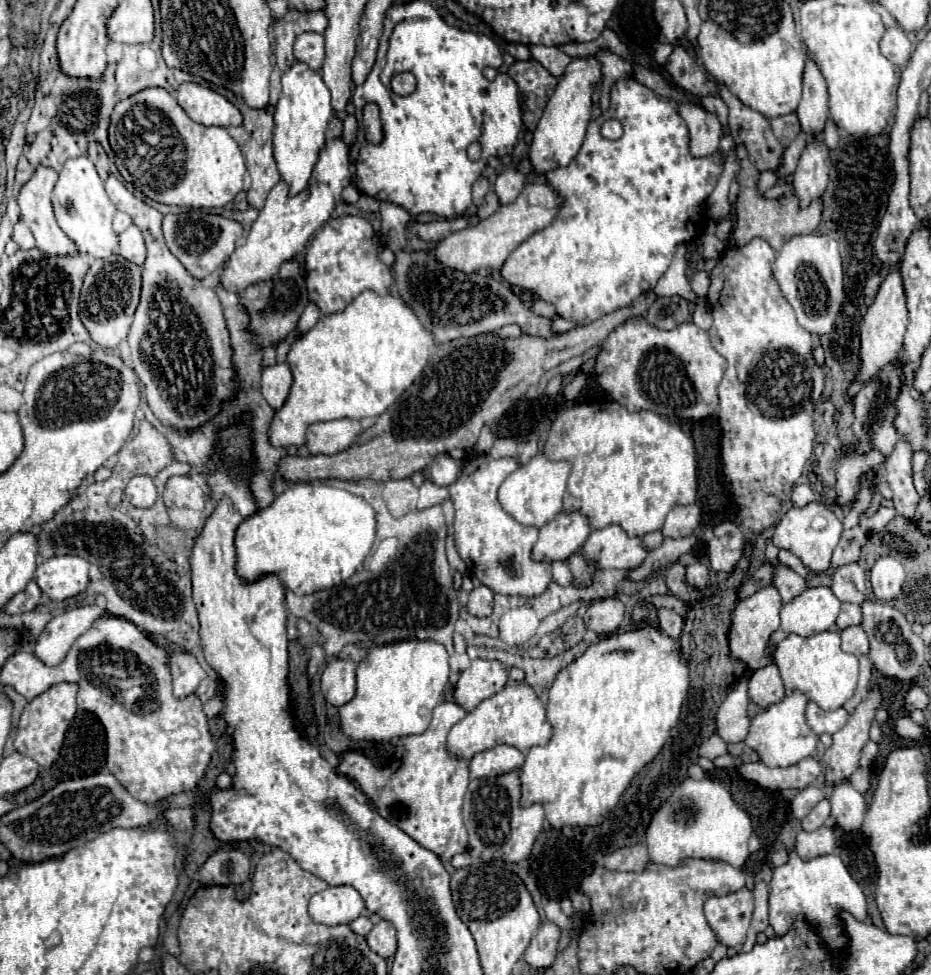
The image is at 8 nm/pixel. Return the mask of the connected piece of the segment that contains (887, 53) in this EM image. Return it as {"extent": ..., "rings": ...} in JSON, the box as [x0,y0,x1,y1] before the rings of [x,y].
{"extent":[880,27,912,67],"rings":[[[890,27],[884,31],[882,39],[880,39],[880,51],[886,59],[890,59],[894,65],[904,67],[910,59],[910,51],[912,51],[912,43],[906,37],[906,33],[900,27]]]}

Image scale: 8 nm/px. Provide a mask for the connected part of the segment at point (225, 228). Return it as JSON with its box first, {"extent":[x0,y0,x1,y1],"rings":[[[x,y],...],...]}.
{"extent":[162,209,244,279],"rings":[[[190,209],[178,215],[172,215],[172,213],[164,215],[162,233],[164,233],[164,241],[168,249],[186,267],[186,271],[196,279],[204,279],[212,275],[232,255],[232,251],[236,249],[236,241],[242,237],[244,229],[238,221],[226,219],[222,215],[212,215],[200,209]]]}

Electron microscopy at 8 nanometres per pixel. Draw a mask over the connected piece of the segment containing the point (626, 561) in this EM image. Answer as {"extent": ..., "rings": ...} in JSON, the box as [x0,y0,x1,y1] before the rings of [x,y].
{"extent":[582,525,648,571],"rings":[[[610,525],[590,533],[582,547],[582,555],[596,569],[630,571],[638,567],[648,555],[640,543],[640,537],[628,537],[622,527]]]}

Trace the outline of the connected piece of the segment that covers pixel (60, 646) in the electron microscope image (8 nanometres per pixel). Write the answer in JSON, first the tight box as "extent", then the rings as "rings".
{"extent":[34,605,104,667],"rings":[[[98,605],[76,607],[72,611],[56,615],[36,639],[34,655],[48,667],[58,665],[66,657],[72,643],[102,615],[104,611]]]}

